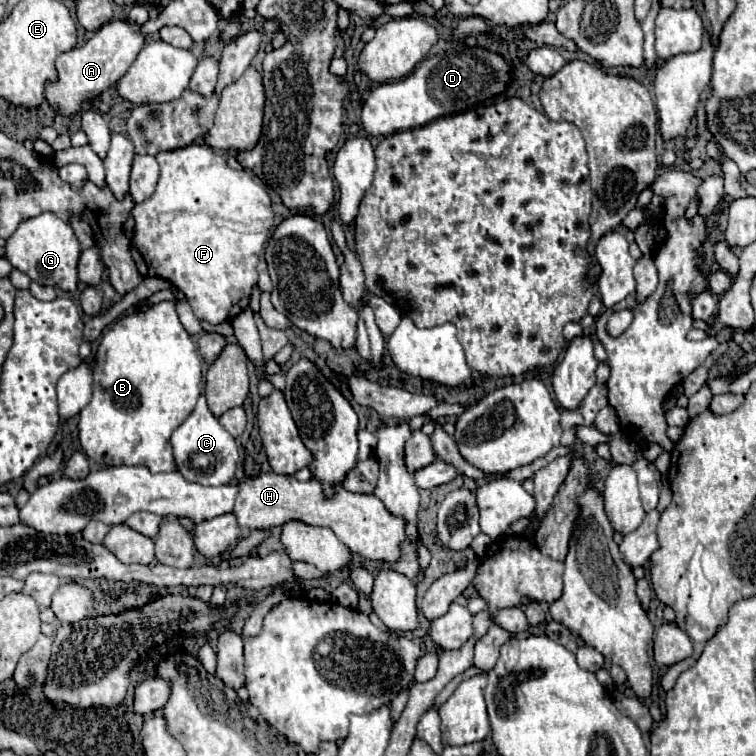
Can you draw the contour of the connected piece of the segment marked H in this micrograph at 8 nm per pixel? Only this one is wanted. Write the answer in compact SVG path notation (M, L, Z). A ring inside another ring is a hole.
M275 472L259 474L253 478L247 476L243 482L239 482L239 486L241 494L237 496L233 514L237 514L237 522L241 528L263 530L271 526L281 526L289 520L301 520L313 526L327 526L351 552L369 560L383 560L389 564L395 564L401 558L399 550L409 540L405 534L405 520L393 516L373 494L355 494L345 490L343 486L337 486L335 496L325 498L317 480L299 482Z

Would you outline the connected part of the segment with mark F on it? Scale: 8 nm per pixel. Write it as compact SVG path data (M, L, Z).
M191 144L191 146L185 146L185 148L161 152L161 154L157 154L157 162L161 166L161 178L159 178L159 184L157 184L153 196L149 200L145 200L143 204L135 204L135 208L131 212L131 216L135 218L135 236L131 240L131 254L133 254L133 260L137 264L137 270L139 270L141 276L149 274L149 276L165 278L173 286L181 288L187 296L189 306L193 308L193 314L199 320L205 320L209 324L221 324L221 322L233 320L237 314L241 314L249 306L251 290L257 284L257 270L255 268L257 268L259 256L265 250L265 242L267 242L267 238L271 236L271 230L273 230L273 208L271 208L271 198L269 198L266 185L249 169L233 170L233 168L229 168L227 162L225 162L225 156L213 152L205 144L203 146Z

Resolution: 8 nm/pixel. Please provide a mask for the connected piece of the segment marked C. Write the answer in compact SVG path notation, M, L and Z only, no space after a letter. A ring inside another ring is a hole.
M203 394L199 396L199 402L195 410L189 414L189 418L173 432L171 444L173 444L177 470L183 474L185 480L203 486L221 486L221 484L229 484L235 478L235 470L239 462L239 450L235 438L209 412Z

